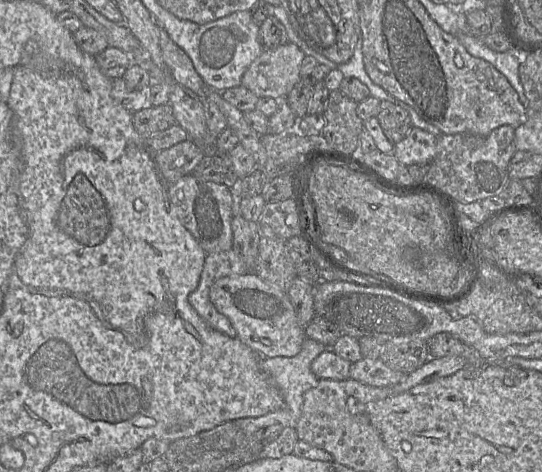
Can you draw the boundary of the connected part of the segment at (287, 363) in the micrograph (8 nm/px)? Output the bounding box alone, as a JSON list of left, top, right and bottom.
[234,338,327,433]

